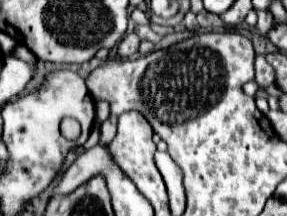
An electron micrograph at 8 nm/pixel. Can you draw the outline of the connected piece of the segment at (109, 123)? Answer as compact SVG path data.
M108 117L102 125L100 125L100 145L108 145L112 141L112 137L116 135L116 119L118 117Z

